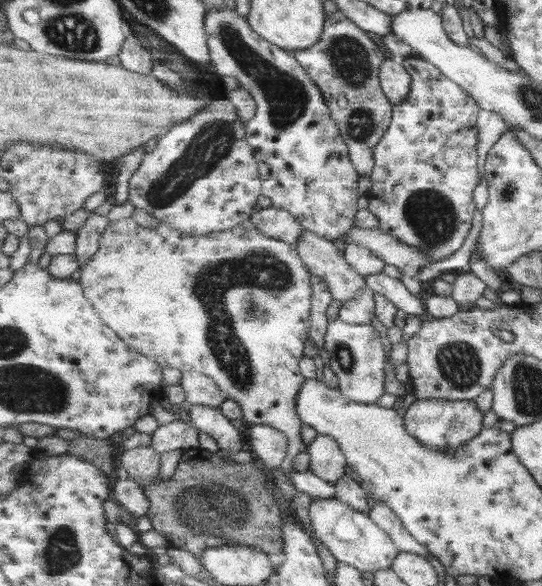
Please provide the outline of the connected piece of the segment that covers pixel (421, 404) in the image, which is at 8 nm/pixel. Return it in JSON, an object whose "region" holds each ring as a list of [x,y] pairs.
{"region":[[[419,399],[403,412],[407,432],[417,437],[425,447],[437,452],[450,453],[465,446],[467,442],[477,438],[484,429],[484,412],[475,400],[455,402],[450,399]]]}

